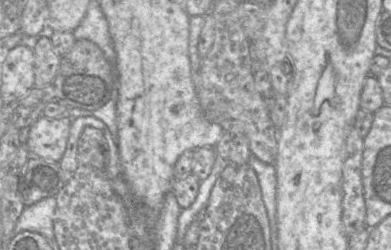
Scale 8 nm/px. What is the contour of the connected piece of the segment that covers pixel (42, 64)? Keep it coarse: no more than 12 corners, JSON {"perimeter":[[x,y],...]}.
{"perimeter":[[46,36],[32,46],[34,87],[49,85],[61,56]]}

